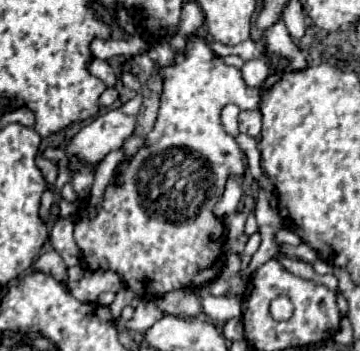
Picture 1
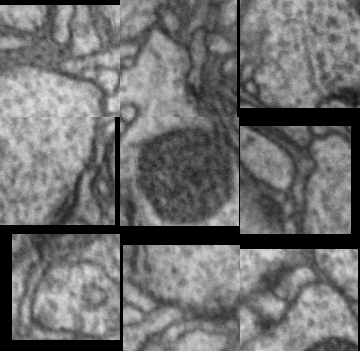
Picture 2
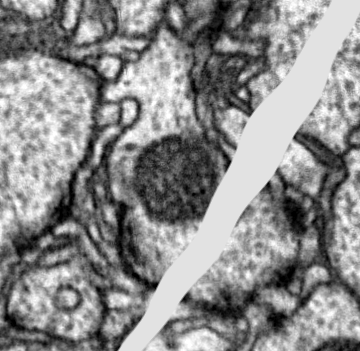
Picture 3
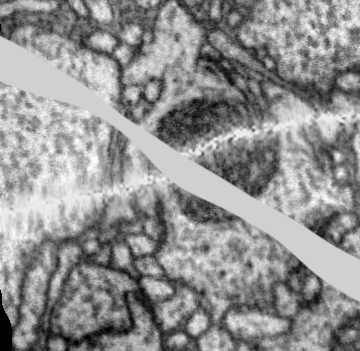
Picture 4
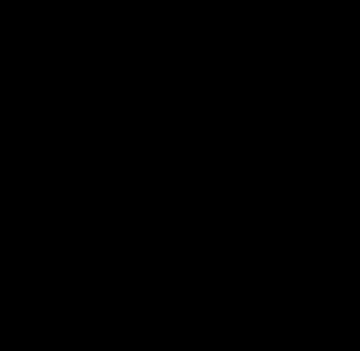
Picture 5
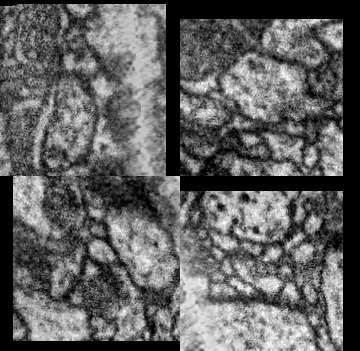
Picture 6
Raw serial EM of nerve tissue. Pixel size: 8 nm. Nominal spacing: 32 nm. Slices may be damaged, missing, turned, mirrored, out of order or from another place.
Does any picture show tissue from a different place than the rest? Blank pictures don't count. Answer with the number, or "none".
6

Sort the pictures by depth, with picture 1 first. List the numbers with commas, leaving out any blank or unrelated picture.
1, 3, 2, 4

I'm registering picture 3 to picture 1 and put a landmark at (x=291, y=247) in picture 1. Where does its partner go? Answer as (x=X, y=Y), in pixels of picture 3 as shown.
(x=59, y=237)

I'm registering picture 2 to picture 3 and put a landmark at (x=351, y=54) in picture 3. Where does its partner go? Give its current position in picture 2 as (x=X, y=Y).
(x=324, y=28)

